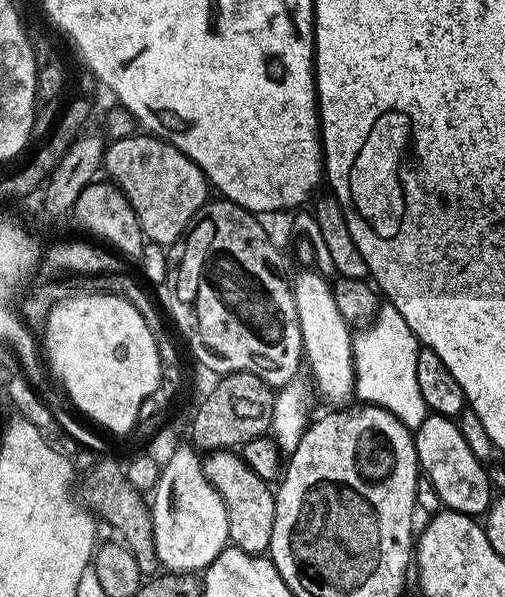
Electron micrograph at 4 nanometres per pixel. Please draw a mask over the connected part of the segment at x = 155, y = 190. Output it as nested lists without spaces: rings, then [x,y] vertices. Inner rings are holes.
[[[134,135],[108,142],[103,169],[109,172],[108,180],[131,203],[142,234],[152,244],[162,247],[182,240],[194,215],[202,209],[211,193],[205,172],[186,153],[152,135]]]

